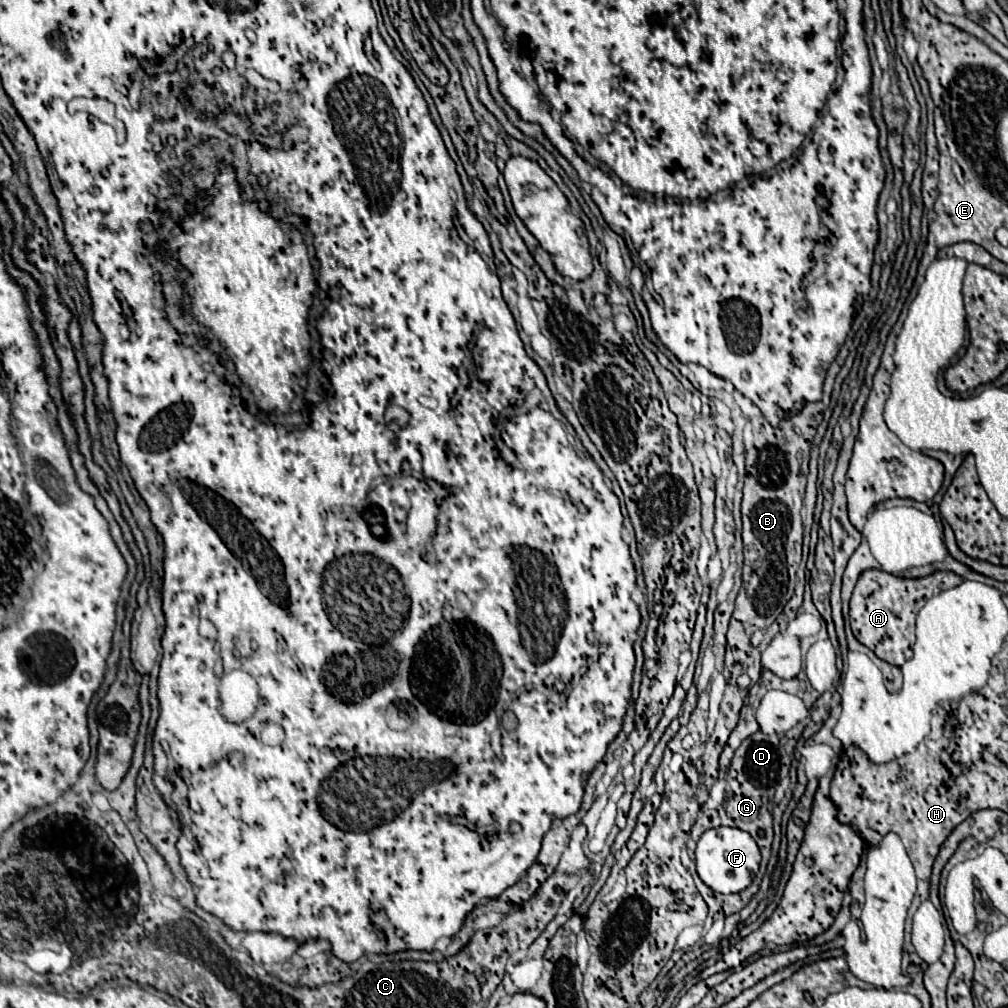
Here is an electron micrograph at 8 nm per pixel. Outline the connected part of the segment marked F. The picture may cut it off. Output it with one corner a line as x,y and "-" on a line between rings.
719,826
713,830
707,830
695,848
695,866
699,878
715,892
721,894
733,894
745,890
755,874
759,872
759,862
761,862
761,852
757,842
751,838
751,834
739,830
739,828
727,828

